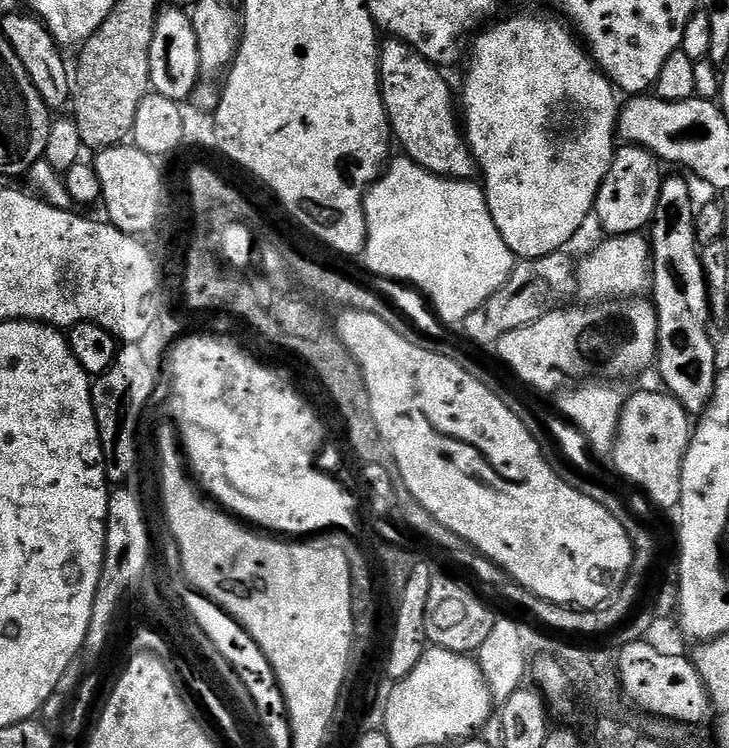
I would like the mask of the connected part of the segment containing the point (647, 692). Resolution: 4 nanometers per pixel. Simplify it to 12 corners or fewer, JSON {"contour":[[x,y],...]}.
{"contour":[[643,638],[618,652],[620,687],[641,713],[693,726],[708,691],[687,655]]}

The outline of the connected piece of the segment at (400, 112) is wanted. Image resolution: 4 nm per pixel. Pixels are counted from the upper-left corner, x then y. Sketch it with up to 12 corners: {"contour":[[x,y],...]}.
{"contour":[[380,46],[399,151],[450,180],[476,159],[454,88],[414,46]]}

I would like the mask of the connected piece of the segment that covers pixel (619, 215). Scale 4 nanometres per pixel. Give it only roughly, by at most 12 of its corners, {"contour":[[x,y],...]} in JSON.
{"contour":[[617,147],[596,195],[609,237],[651,225],[661,161]]}

